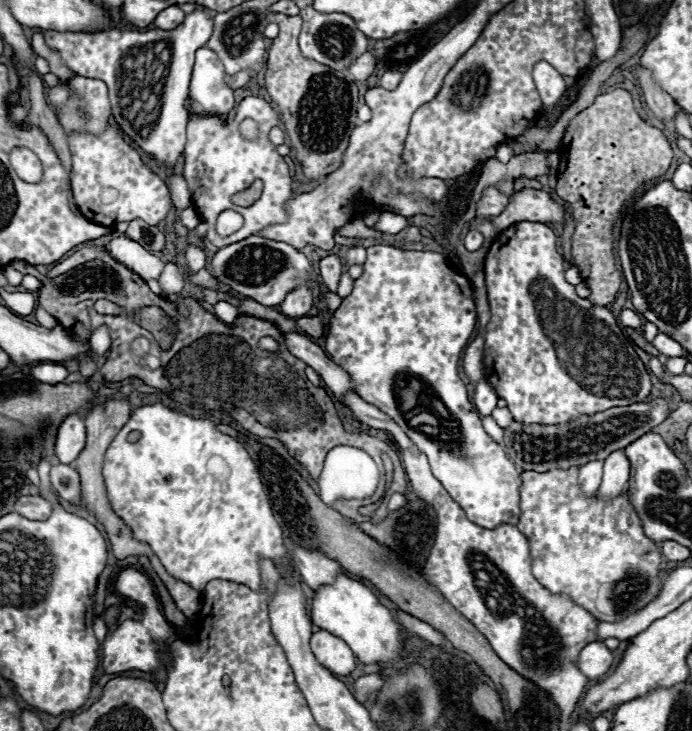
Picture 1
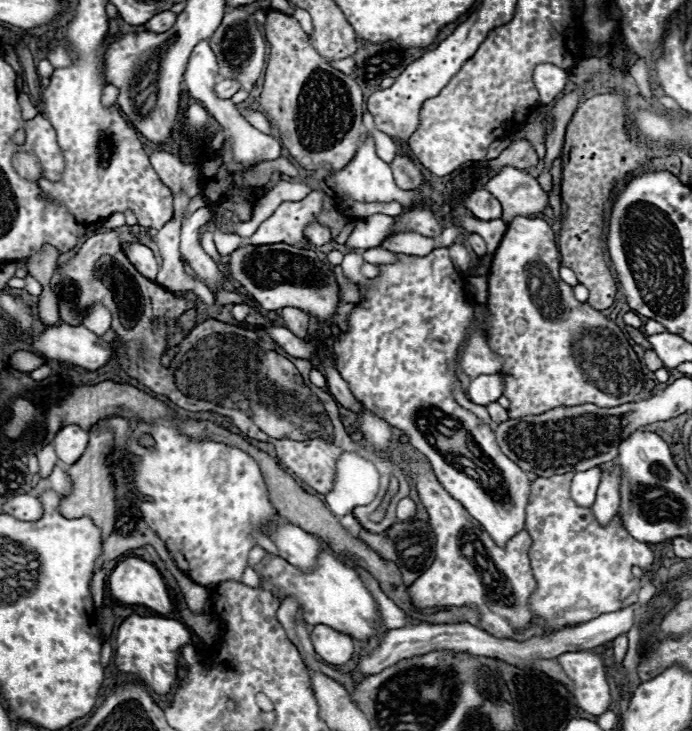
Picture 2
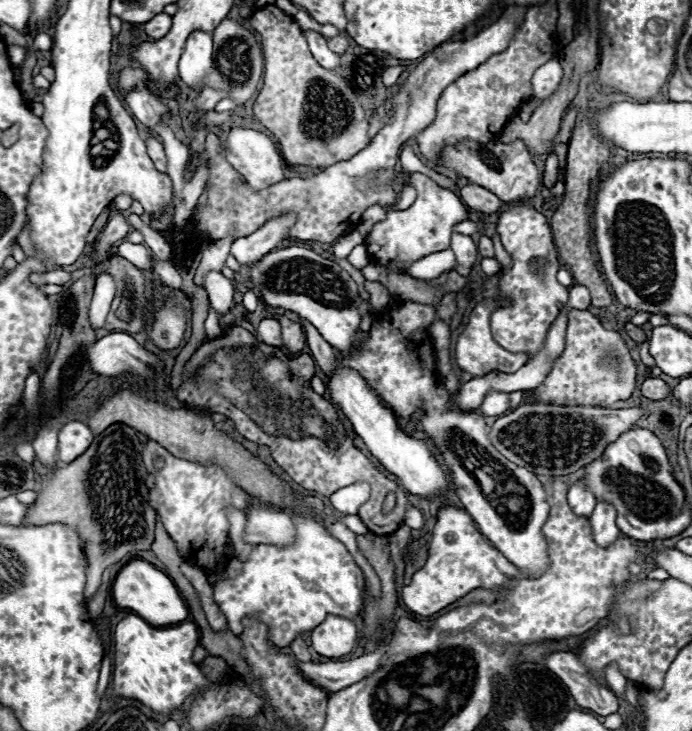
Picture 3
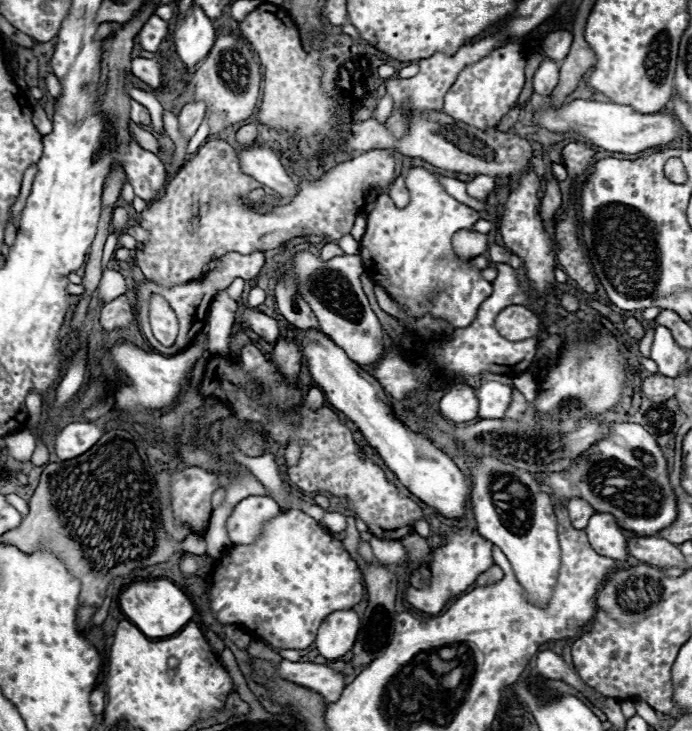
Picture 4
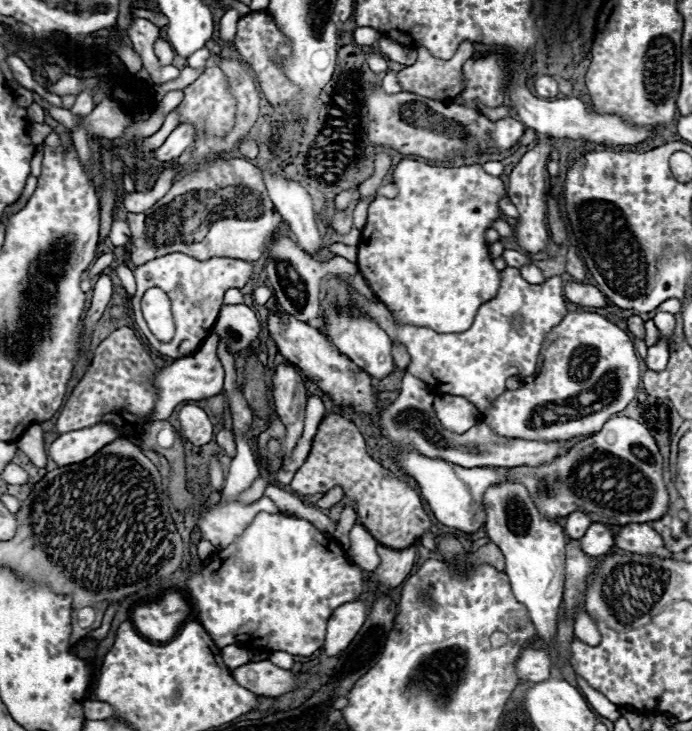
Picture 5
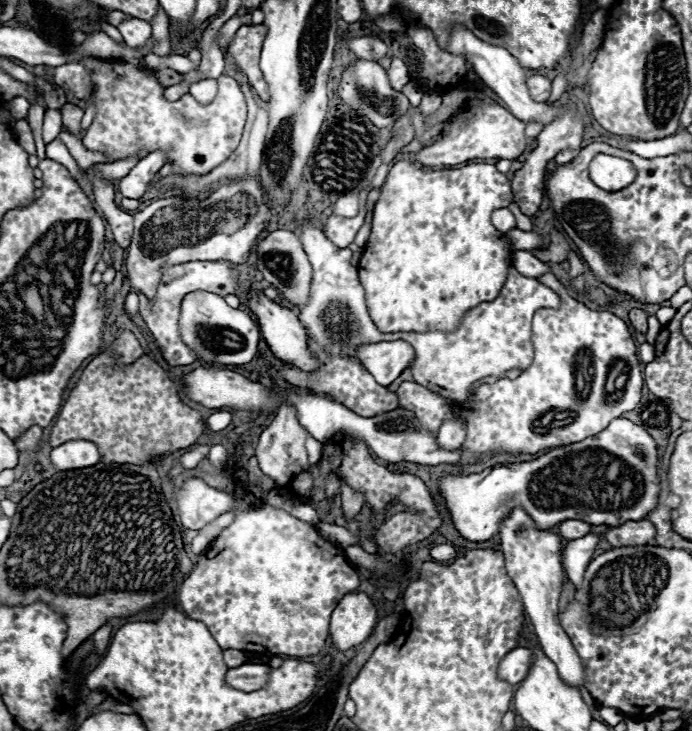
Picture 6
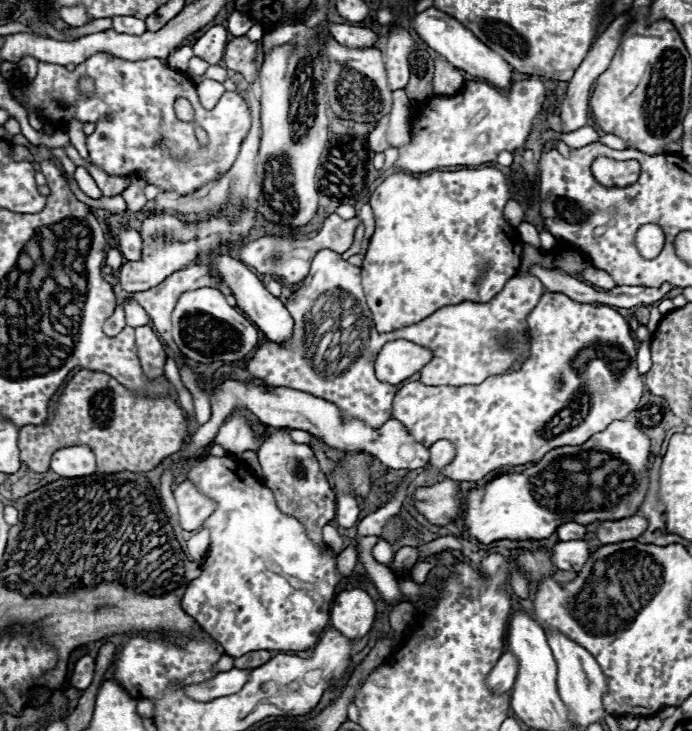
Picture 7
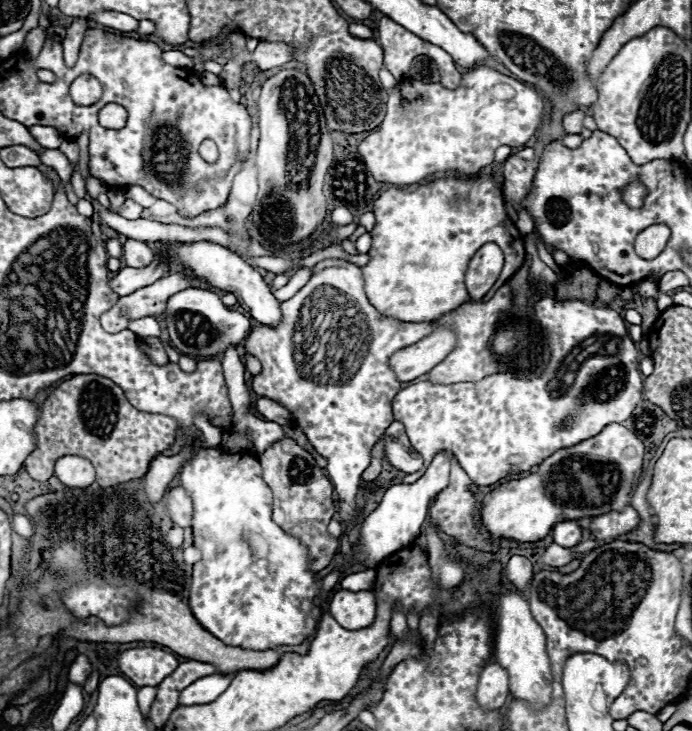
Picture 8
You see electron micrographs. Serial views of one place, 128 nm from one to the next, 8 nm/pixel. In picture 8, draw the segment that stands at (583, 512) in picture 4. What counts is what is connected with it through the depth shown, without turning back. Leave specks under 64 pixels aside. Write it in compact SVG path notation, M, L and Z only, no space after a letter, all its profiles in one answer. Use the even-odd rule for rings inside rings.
M566 520L566 522L560 522L560 524L554 526L552 536L554 536L556 544L560 544L564 548L572 548L572 546L576 546L580 542L582 528L574 520Z

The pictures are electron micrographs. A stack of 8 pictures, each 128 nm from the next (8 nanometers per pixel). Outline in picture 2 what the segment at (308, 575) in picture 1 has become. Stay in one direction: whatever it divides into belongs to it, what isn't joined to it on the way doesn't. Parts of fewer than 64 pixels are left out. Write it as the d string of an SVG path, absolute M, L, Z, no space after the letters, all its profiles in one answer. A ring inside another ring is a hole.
M282 522L268 526L268 536L276 544L280 558L288 560L290 564L310 570L316 564L316 552L320 552L322 544L316 536L304 532L302 528Z

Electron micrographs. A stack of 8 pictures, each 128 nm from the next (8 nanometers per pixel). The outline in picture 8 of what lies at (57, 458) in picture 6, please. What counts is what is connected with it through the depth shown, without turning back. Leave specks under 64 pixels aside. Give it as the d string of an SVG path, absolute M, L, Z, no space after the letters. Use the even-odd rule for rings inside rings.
M64 456L56 462L54 476L68 488L88 488L94 482L94 468L80 456Z

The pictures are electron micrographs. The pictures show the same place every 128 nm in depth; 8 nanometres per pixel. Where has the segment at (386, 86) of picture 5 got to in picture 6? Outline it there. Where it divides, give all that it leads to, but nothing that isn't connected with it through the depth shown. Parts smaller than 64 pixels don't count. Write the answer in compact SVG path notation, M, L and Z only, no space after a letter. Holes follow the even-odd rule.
M396 56L392 58L392 64L388 68L388 78L390 78L390 86L394 90L402 90L411 80L406 64L400 58L396 58Z

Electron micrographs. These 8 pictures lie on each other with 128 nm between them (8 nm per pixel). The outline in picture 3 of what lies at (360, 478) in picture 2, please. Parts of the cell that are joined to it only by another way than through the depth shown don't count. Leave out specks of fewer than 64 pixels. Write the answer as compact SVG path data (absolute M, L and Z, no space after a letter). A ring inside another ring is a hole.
M352 484L348 488L340 488L330 496L334 508L342 514L358 514L358 508L368 500L370 488L368 484Z

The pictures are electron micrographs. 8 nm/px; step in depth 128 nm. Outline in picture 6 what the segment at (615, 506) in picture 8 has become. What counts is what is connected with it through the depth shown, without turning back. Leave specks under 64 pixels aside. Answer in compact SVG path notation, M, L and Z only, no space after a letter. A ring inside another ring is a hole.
M616 418L610 422L610 426L582 442L566 444L552 448L548 454L540 456L538 460L532 462L522 462L522 464L508 464L508 466L494 466L488 468L480 474L448 474L440 480L440 494L446 500L446 508L452 516L452 522L456 530L470 542L486 542L498 536L500 532L500 522L510 516L512 508L520 506L536 524L538 530L548 530L564 520L584 520L588 524L606 524L606 526L616 526L624 524L628 520L642 520L658 500L658 490L660 490L660 480L656 474L656 442L654 438L644 432L638 424L626 420L626 418ZM588 514L602 514L606 520L586 520Z

